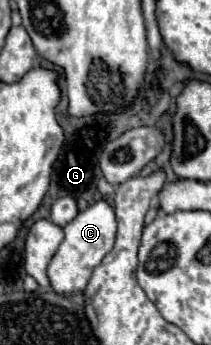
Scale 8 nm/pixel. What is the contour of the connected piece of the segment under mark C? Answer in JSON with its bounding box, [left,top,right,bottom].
[48,198,116,294]

